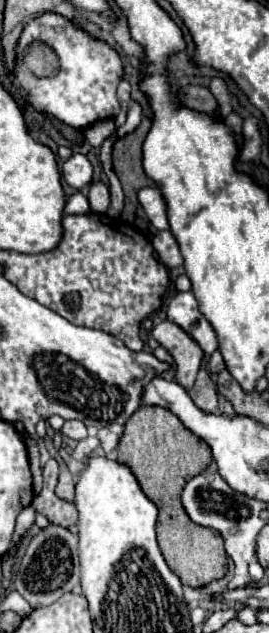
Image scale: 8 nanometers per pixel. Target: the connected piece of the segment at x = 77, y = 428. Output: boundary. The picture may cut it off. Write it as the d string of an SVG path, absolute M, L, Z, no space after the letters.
M65 421L61 433L71 437L71 439L85 439L87 437L87 427L81 421Z

